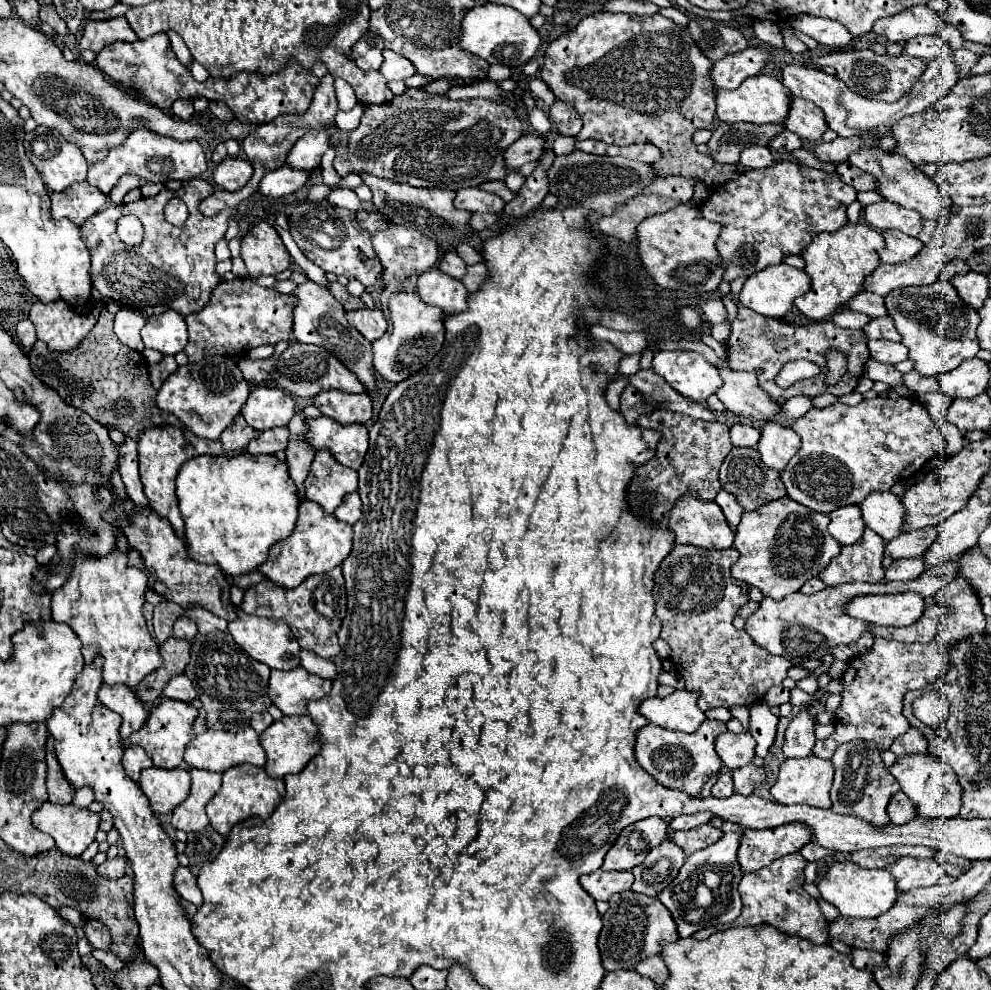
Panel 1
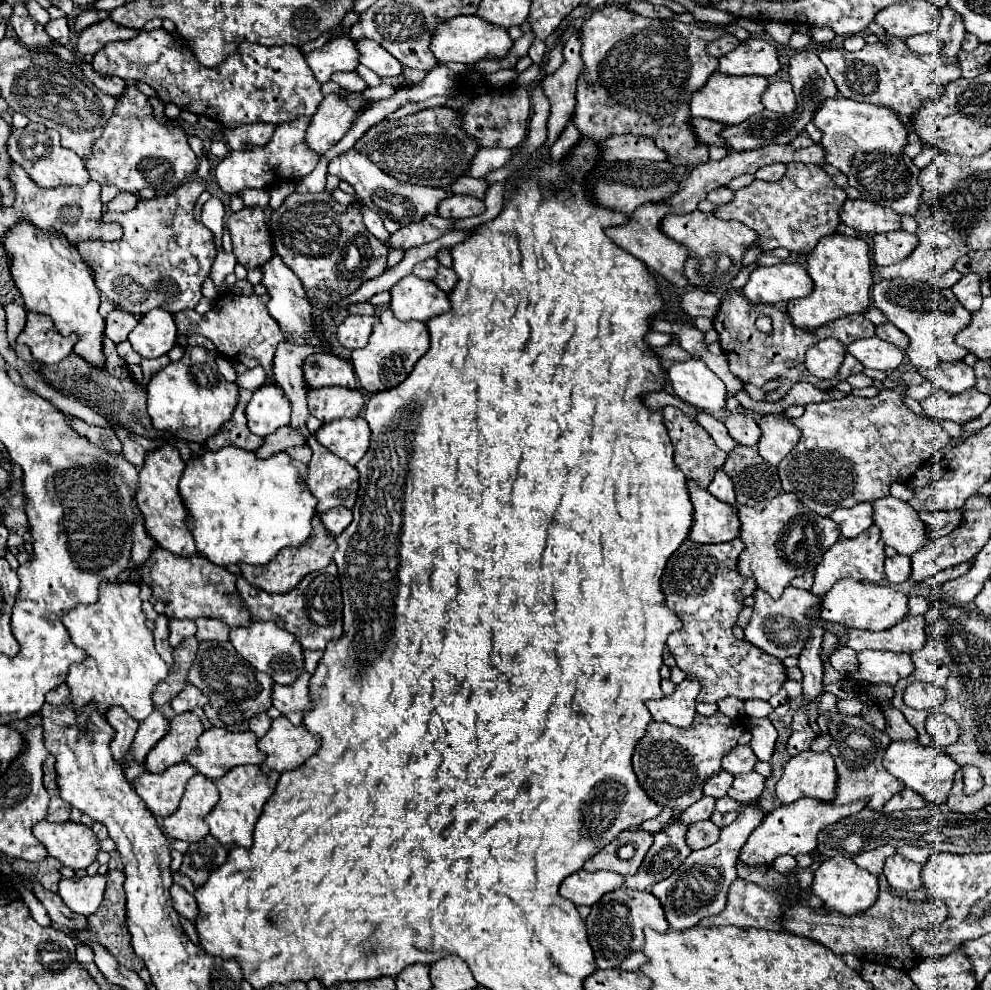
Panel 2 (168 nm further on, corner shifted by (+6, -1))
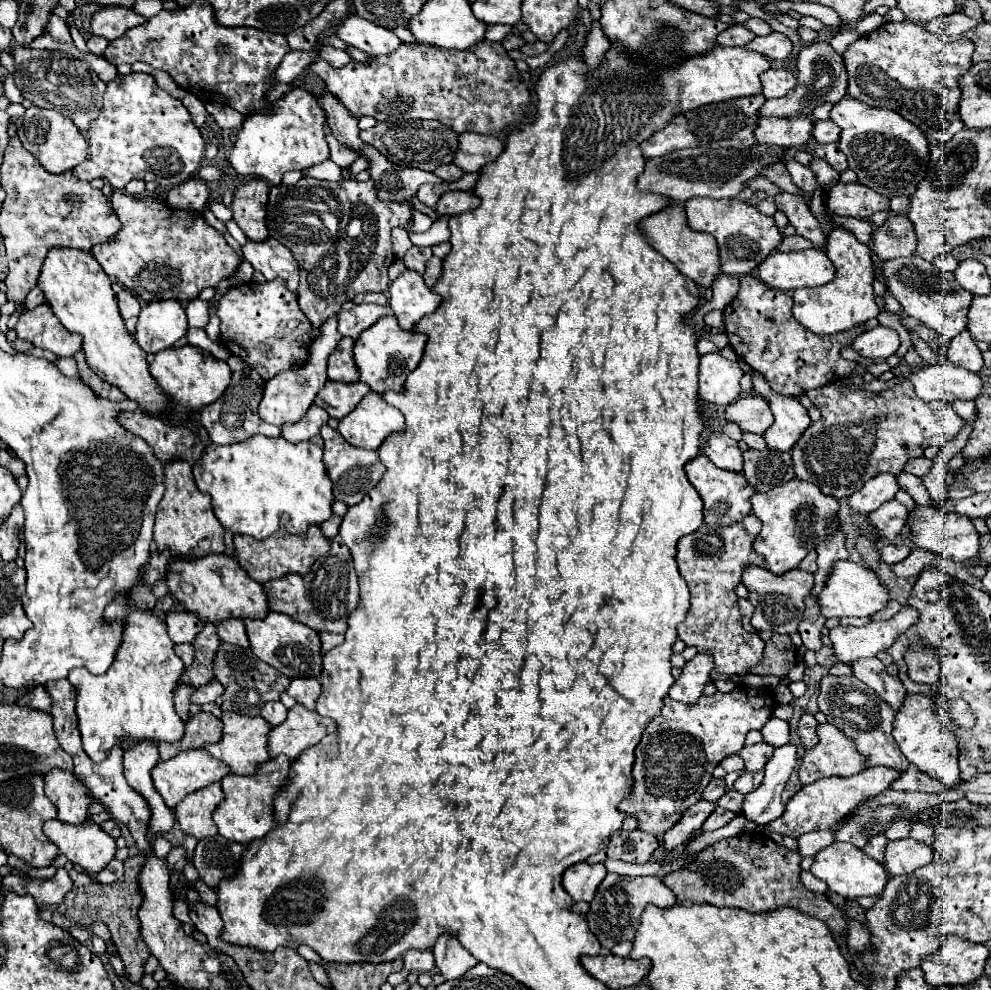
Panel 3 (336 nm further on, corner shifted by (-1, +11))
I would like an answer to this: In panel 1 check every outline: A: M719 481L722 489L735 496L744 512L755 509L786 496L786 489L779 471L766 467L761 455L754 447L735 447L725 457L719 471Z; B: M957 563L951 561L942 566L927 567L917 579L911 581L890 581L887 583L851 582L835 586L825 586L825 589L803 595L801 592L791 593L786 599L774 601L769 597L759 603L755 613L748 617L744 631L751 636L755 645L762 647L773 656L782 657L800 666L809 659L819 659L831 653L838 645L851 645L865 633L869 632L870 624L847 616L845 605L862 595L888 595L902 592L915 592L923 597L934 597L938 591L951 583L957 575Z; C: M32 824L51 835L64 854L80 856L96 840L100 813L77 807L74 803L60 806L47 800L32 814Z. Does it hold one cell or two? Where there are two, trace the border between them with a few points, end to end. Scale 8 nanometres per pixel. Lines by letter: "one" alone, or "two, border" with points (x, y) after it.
A: one
B: one
C: one

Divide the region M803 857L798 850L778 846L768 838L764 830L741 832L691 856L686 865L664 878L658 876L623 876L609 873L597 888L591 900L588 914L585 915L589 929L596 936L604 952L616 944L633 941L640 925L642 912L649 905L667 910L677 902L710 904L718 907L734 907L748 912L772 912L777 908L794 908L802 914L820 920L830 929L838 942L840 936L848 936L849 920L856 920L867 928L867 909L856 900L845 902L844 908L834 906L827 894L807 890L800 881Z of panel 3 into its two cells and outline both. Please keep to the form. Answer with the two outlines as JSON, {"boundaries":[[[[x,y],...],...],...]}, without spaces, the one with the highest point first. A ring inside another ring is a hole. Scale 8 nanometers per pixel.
{"boundaries":[[[[756,830],[752,832],[741,832],[733,838],[727,838],[710,846],[691,856],[686,865],[676,872],[671,872],[668,876],[662,878],[663,884],[668,886],[674,892],[679,903],[685,905],[692,904],[710,904],[718,907],[734,907],[748,912],[762,913],[772,912],[777,908],[794,908],[802,914],[812,916],[813,919],[820,920],[830,929],[830,933],[838,942],[840,936],[846,938],[848,936],[849,920],[856,920],[867,928],[867,909],[862,908],[856,900],[851,899],[845,902],[844,908],[834,906],[832,900],[828,898],[827,894],[820,894],[807,890],[800,881],[802,868],[800,867],[803,857],[798,850],[786,848],[786,846],[778,846],[773,840],[768,838],[768,834],[764,830]]],[[[609,873],[597,888],[591,900],[588,914],[585,915],[589,929],[596,936],[604,952],[610,951],[616,944],[633,941],[640,925],[642,912],[649,905],[667,910],[677,904],[674,892],[663,884],[658,876],[623,876]]]]}

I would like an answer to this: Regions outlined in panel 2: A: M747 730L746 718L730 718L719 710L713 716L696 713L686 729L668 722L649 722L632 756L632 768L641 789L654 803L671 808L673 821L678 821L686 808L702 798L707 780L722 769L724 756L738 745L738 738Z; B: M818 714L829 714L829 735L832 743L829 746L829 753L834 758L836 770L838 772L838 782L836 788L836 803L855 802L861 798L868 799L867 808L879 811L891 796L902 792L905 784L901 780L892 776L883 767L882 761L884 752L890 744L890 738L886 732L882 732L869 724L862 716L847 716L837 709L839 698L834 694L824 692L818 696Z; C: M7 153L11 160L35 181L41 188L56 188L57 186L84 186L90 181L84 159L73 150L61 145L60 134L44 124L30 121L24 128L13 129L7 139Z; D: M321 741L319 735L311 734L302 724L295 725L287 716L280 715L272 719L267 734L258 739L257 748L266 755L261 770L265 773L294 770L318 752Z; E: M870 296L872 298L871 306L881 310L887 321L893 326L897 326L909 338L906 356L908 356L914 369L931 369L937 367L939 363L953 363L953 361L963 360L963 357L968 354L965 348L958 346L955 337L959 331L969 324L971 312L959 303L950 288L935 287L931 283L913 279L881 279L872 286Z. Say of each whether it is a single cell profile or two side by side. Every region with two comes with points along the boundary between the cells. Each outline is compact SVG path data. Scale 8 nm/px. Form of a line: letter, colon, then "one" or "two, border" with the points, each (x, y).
A: one
B: one
C: one
D: one
E: one

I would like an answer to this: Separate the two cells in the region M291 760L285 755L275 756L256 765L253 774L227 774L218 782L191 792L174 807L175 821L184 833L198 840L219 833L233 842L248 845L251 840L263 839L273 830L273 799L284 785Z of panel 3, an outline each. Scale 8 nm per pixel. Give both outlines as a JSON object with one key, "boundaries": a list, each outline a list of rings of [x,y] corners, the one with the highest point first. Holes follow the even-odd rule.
{"boundaries":[[[[279,755],[256,765],[253,774],[230,773],[219,780],[225,796],[212,813],[218,833],[228,840],[248,845],[251,840],[263,839],[269,830],[273,830],[275,825],[273,817],[274,795],[284,785],[290,763],[291,760],[287,756]]],[[[219,781],[191,792],[174,807],[175,821],[186,835],[195,836],[198,840],[214,836],[218,829],[212,813],[224,796]]]]}

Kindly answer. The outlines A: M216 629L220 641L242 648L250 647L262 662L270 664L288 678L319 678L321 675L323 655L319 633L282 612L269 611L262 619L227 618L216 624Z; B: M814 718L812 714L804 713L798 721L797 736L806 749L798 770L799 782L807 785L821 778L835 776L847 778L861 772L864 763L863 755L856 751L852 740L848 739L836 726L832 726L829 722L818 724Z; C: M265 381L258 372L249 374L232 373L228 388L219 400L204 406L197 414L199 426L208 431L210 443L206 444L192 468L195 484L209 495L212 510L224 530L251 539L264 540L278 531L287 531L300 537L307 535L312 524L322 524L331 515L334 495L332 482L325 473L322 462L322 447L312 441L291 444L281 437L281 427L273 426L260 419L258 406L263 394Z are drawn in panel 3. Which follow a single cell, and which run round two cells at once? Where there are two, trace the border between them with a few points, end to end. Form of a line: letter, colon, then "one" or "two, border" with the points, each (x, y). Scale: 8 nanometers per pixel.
A: two, border (243, 619), (245, 633), (249, 646)
B: two, border (818, 724), (815, 729), (818, 739), (812, 747), (806, 749)
C: two, border (280, 437), (256, 433), (241, 441), (224, 445), (210, 442)

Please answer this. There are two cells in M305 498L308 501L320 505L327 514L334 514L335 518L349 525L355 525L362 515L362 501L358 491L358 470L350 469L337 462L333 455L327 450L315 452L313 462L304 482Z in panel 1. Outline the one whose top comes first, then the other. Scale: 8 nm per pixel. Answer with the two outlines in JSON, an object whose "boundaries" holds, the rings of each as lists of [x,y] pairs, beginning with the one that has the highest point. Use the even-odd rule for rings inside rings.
{"boundaries":[[[[327,450],[315,452],[304,482],[305,498],[334,514],[345,495],[358,490],[358,470],[337,462]]],[[[358,490],[343,497],[342,503],[335,509],[335,518],[349,525],[355,525],[362,515],[362,501]]]]}

